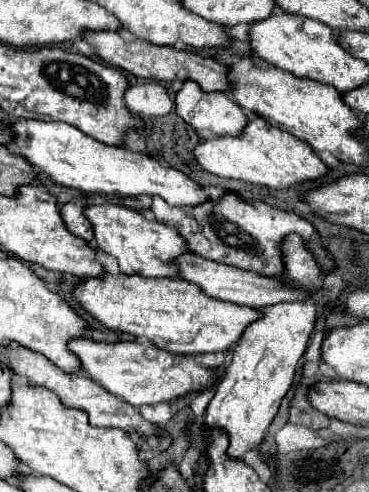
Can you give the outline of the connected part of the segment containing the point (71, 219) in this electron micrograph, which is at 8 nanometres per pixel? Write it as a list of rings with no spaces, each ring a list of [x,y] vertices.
[[[70,200],[68,204],[62,206],[60,214],[62,214],[62,220],[64,220],[64,226],[70,234],[90,242],[92,240],[92,226],[90,222],[86,220],[82,208],[86,206],[86,200]]]

